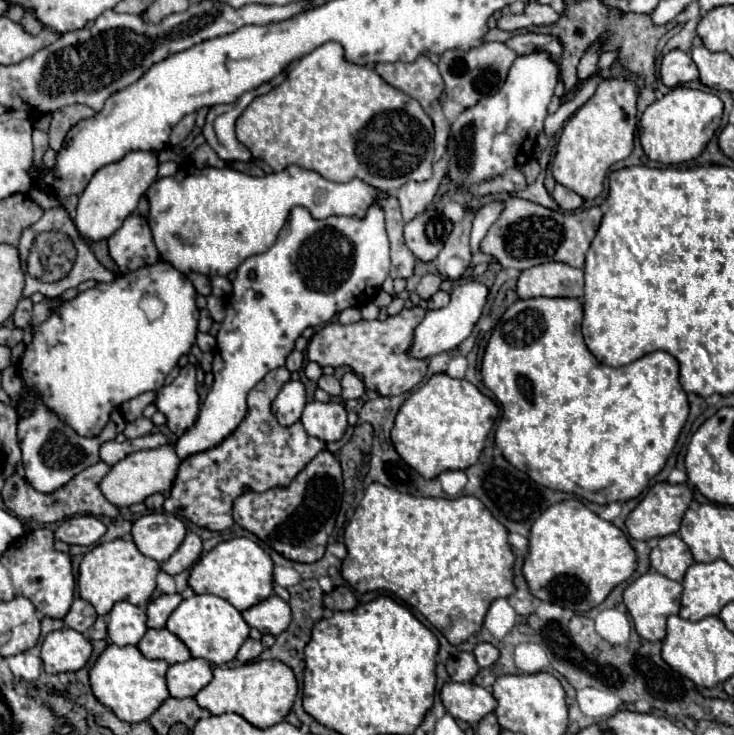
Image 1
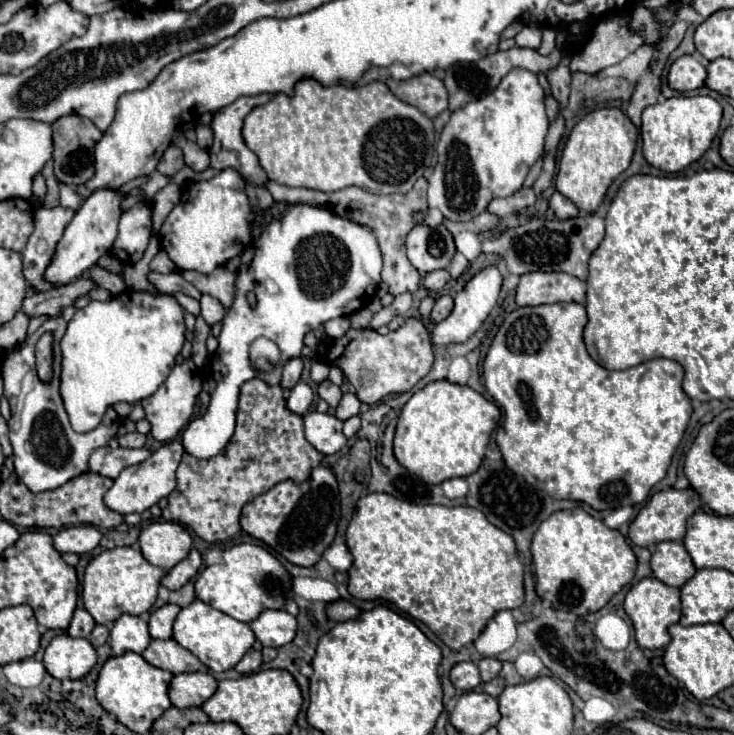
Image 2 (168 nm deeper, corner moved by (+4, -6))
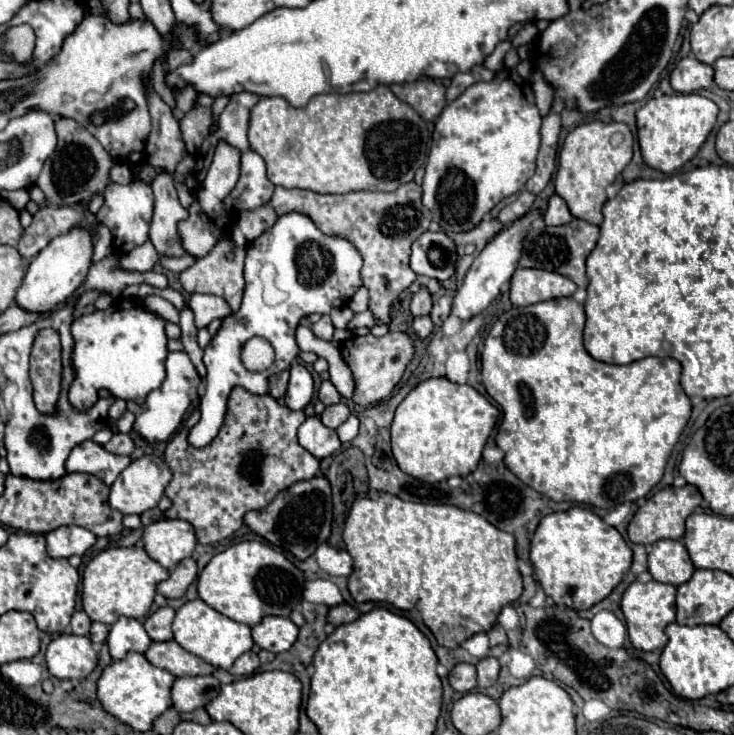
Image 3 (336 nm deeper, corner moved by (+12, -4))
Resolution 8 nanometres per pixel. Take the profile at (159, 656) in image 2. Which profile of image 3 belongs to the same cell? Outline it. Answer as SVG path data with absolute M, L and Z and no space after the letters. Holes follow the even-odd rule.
M172 639L170 641L154 641L148 647L148 651L144 653L144 657L154 667L166 669L176 677L180 677L180 675L210 675L214 671L214 667L210 663L188 653Z

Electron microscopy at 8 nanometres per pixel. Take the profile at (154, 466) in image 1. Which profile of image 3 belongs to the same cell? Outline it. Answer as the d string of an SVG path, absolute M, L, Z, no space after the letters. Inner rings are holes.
M144 455L136 461L132 461L114 481L114 485L110 487L110 495L108 495L108 503L112 505L112 509L120 511L120 513L144 513L152 507L158 505L160 497L164 495L164 487L170 483L172 479L172 471L168 469L168 463L158 457L158 455Z

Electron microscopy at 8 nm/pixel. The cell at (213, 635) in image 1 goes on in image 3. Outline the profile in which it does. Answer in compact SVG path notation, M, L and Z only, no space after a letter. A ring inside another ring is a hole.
M202 599L188 601L176 611L176 617L174 617L174 623L172 623L172 633L174 633L174 641L180 647L184 647L186 651L194 653L196 657L204 659L206 663L210 663L218 669L230 669L232 663L242 653L250 651L252 645L254 645L248 625L224 617L222 613L208 607Z

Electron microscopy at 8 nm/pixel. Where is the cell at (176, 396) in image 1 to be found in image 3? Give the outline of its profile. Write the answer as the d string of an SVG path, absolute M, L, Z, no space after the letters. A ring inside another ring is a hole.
M180 351L168 353L168 359L166 359L166 381L162 383L162 387L158 387L152 393L148 393L148 397L146 397L144 403L128 401L128 411L132 411L136 415L134 429L148 443L168 441L174 435L174 431L180 427L186 409L192 403L192 393L196 391L198 381L200 381L198 371L194 369L194 365L192 365L192 361L188 359L186 353L180 353Z

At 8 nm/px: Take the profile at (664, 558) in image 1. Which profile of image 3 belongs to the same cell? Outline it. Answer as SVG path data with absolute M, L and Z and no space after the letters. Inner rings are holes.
M660 539L650 547L648 569L656 581L670 583L674 587L688 581L694 573L694 565L684 543L674 539Z

